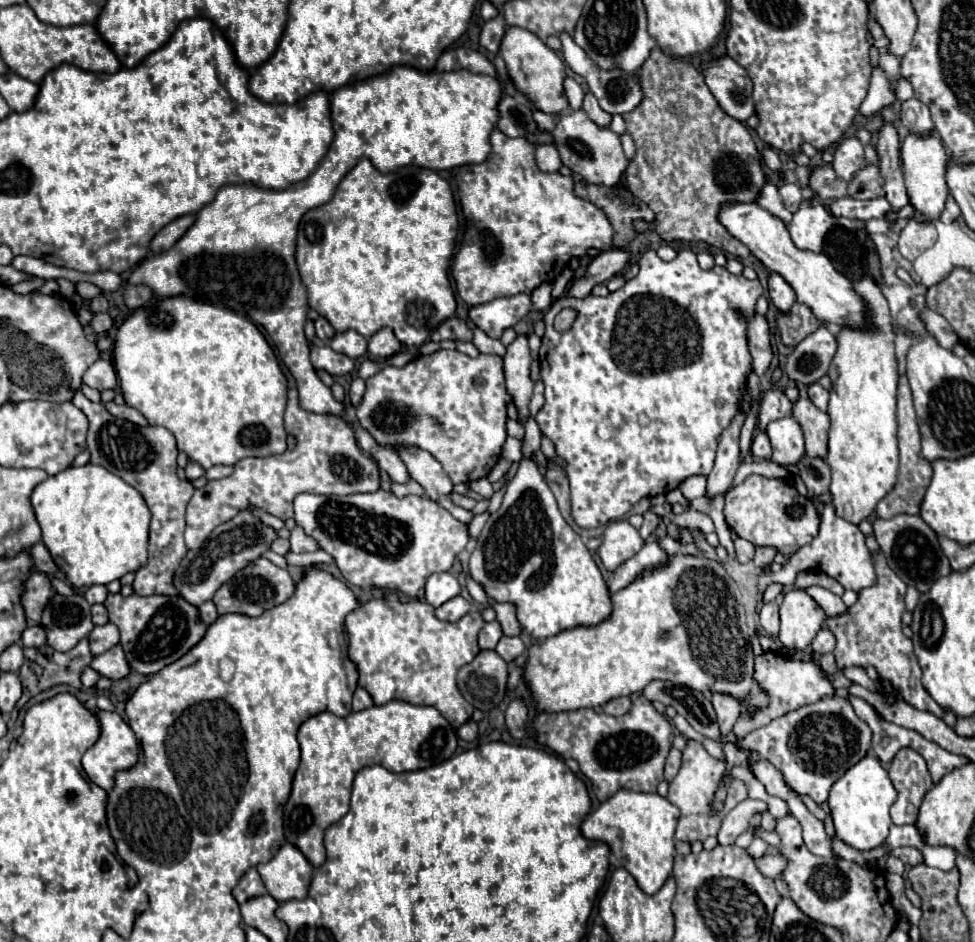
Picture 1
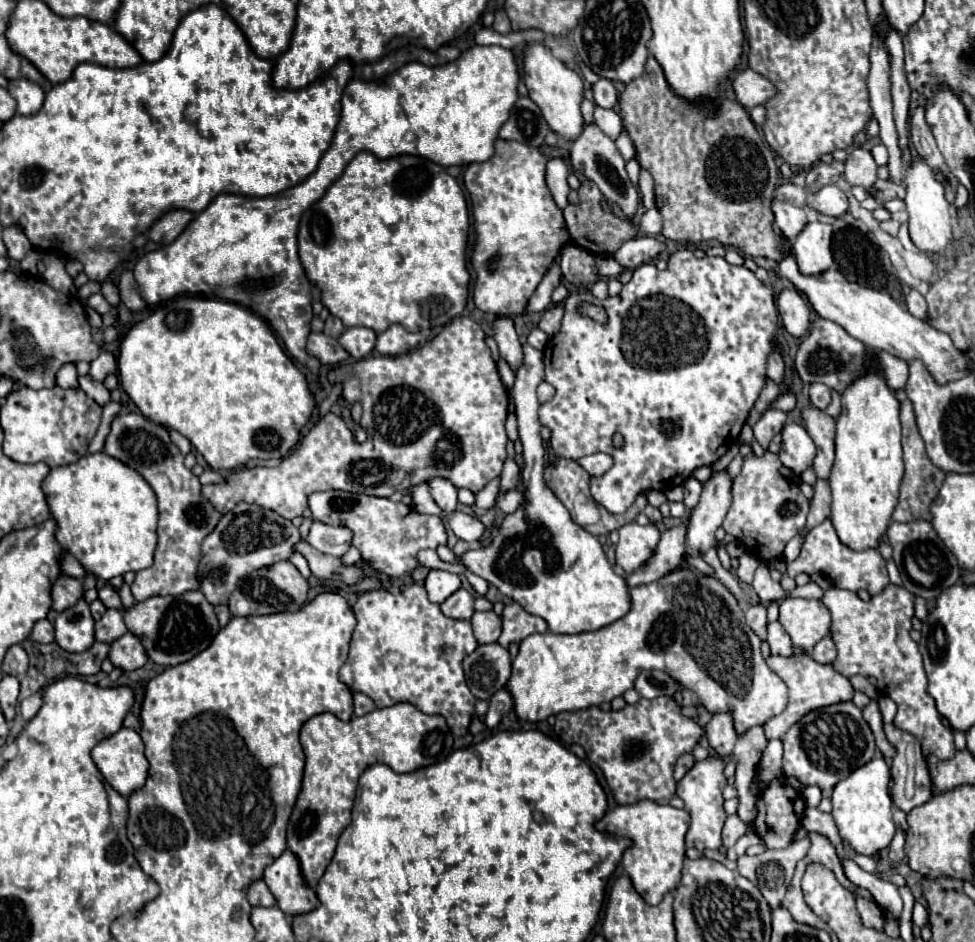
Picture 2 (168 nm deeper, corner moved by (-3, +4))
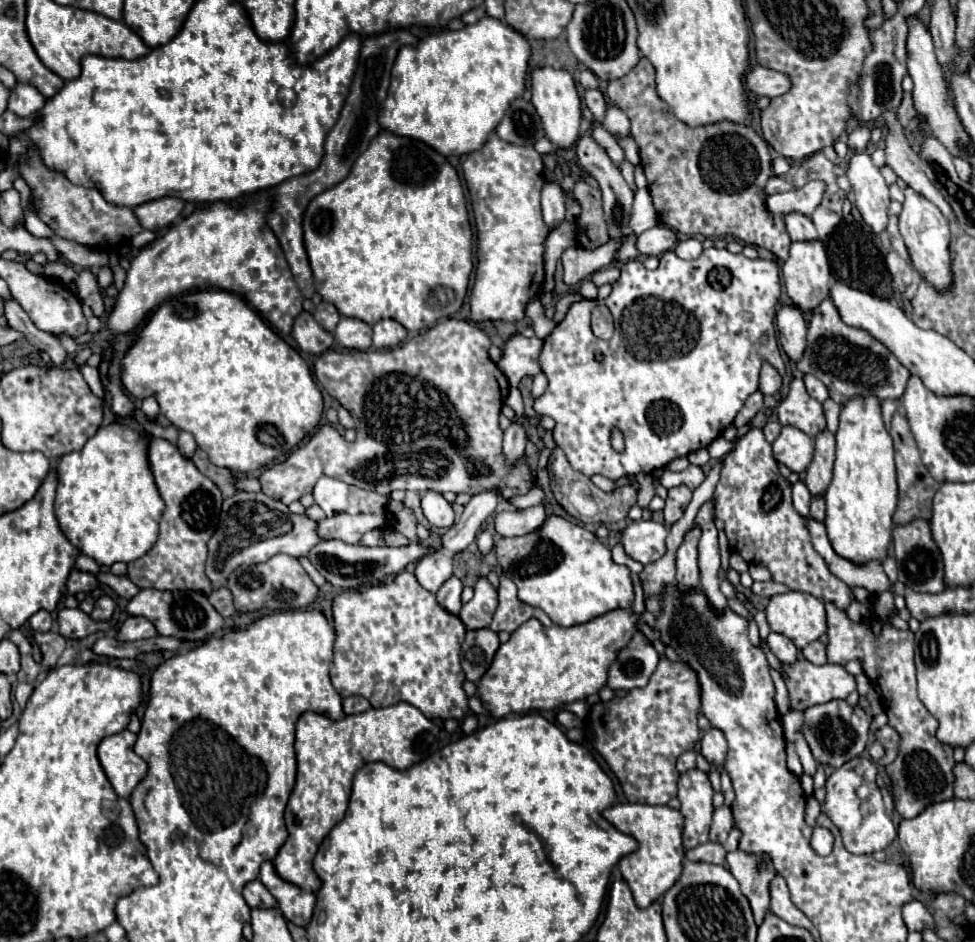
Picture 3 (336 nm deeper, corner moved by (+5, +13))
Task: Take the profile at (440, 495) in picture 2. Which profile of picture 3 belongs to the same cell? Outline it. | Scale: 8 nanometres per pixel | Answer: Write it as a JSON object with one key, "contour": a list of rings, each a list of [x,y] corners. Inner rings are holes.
{"contour":[[[428,491],[422,497],[422,509],[424,509],[424,517],[428,519],[430,527],[440,527],[440,529],[448,529],[454,525],[454,511],[452,505],[436,491]]]}

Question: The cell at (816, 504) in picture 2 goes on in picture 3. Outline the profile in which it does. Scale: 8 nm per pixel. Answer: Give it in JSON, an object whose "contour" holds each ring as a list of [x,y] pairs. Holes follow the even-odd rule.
{"contour":[[[812,497],[810,517],[816,519],[816,521],[824,521],[824,517],[826,517],[826,509],[824,509],[824,499],[822,499],[822,497]]]}

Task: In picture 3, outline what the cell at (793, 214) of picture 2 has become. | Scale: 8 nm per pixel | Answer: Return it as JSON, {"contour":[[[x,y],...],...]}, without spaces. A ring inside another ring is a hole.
{"contour":[[[792,213],[792,215],[786,215],[784,221],[792,241],[822,241],[814,223],[808,217],[800,213]]]}

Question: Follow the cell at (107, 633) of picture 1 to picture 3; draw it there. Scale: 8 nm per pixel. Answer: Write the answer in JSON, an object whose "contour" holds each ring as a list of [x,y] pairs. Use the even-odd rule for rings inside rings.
{"contour":[[[102,595],[100,599],[96,599],[96,605],[94,605],[94,611],[90,613],[92,619],[100,621],[100,619],[110,619],[112,613],[114,613],[114,607],[116,603],[108,597],[108,595]]]}

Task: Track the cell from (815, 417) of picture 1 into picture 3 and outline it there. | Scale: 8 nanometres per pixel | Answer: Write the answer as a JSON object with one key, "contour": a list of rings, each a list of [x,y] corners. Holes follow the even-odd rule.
{"contour":[[[822,431],[814,439],[814,445],[816,445],[816,451],[814,451],[814,459],[806,471],[808,473],[806,487],[812,497],[822,497],[832,481],[836,441],[834,441],[834,435],[830,435],[828,431]]]}

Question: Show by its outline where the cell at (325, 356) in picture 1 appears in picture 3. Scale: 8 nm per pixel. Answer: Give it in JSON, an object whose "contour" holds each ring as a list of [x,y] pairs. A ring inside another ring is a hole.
{"contour":[[[302,311],[292,325],[292,337],[296,339],[298,347],[306,353],[324,353],[334,345],[334,337],[332,333],[324,331],[316,319],[312,317],[312,313]]]}

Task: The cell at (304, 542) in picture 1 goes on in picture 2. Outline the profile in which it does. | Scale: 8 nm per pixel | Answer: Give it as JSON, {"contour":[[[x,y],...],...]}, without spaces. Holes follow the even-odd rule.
{"contour":[[[312,522],[306,542],[324,554],[342,556],[350,548],[350,538],[352,538],[352,532],[348,532],[348,528],[344,526],[334,528],[328,524]]]}

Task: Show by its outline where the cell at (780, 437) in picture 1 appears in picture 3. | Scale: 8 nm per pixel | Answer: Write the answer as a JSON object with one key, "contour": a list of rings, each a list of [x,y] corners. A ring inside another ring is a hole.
{"contour":[[[782,427],[778,439],[772,443],[774,457],[794,473],[808,469],[814,457],[814,441],[796,427]]]}

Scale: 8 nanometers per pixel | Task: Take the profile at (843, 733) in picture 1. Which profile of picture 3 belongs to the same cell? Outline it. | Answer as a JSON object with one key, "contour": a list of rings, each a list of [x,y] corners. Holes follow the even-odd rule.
{"contour":[[[830,701],[824,705],[808,707],[804,711],[804,727],[802,733],[812,749],[812,755],[822,765],[842,767],[846,761],[858,757],[868,745],[870,719],[866,717],[862,707],[850,707],[846,701]]]}

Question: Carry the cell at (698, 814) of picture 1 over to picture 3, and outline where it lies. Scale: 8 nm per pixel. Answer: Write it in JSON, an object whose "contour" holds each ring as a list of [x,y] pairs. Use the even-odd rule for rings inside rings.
{"contour":[[[692,769],[678,779],[678,799],[682,803],[680,813],[684,815],[684,847],[692,849],[708,841],[708,829],[712,823],[712,785],[708,775],[700,769]]]}

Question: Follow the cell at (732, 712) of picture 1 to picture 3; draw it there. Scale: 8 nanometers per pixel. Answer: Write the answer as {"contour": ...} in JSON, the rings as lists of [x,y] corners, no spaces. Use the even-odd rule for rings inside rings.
{"contour":[[[708,729],[700,741],[700,753],[704,755],[704,759],[714,767],[722,767],[726,751],[728,751],[728,741],[724,739],[724,733]]]}

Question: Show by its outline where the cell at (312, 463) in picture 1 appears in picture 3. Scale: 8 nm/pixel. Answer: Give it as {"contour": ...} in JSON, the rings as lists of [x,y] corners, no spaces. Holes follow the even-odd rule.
{"contour":[[[446,319],[430,327],[424,335],[416,335],[406,341],[402,347],[381,351],[371,348],[366,351],[324,351],[314,363],[316,379],[354,417],[358,437],[354,443],[348,443],[330,425],[318,427],[304,447],[290,453],[286,461],[264,469],[260,475],[262,493],[290,505],[302,495],[312,493],[322,475],[332,475],[334,479],[380,495],[388,495],[394,489],[412,489],[422,493],[434,489],[440,493],[452,491],[468,495],[494,489],[504,499],[528,493],[532,485],[536,485],[536,479],[532,477],[526,457],[508,465],[502,453],[502,429],[498,427],[498,415],[504,399],[508,397],[510,385],[504,379],[504,373],[488,357],[488,347],[490,339],[476,325],[462,319]]]}

